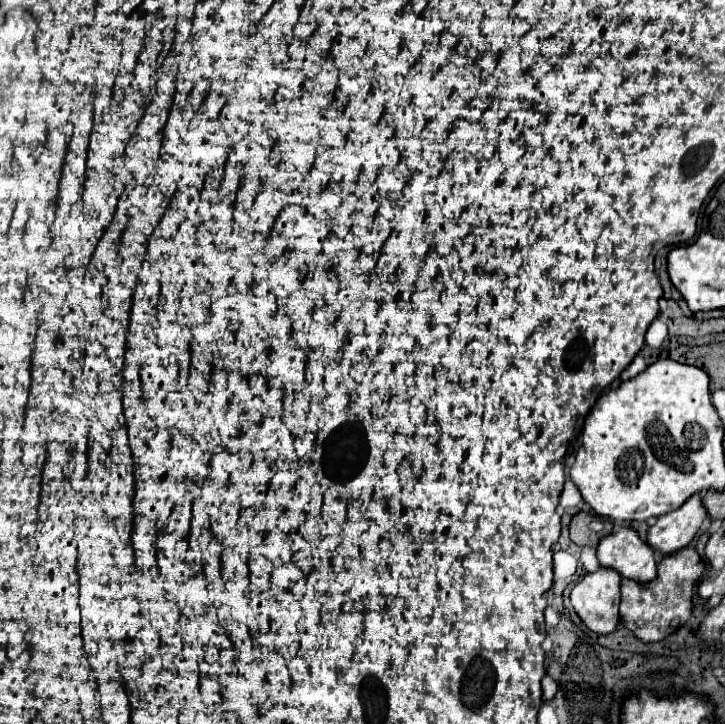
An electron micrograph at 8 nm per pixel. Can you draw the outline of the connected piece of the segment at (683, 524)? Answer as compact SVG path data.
M699 493L691 495L679 509L659 517L659 521L649 529L647 543L661 553L679 551L691 543L705 517L707 509L703 509Z

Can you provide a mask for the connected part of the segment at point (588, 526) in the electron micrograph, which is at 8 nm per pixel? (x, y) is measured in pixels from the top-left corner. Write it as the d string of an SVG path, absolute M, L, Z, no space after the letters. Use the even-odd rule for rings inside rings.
M579 511L571 519L569 535L571 535L571 541L577 543L579 547L593 547L595 549L599 539L609 535L611 529L613 529L613 525L607 519L601 519L595 513Z

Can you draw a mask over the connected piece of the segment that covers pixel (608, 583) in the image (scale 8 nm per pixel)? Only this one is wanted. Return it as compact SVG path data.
M599 567L593 573L585 573L581 581L575 583L571 591L571 605L581 617L581 621L595 633L611 633L617 629L619 623L619 589L621 589L621 575L615 569Z

